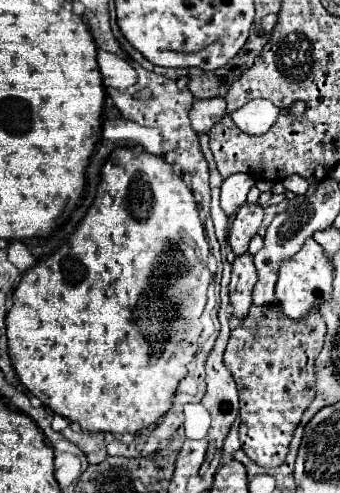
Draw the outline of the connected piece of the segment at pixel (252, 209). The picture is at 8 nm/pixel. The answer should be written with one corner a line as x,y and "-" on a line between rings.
254,203
240,205
228,231
228,241
236,255
242,255
248,251
248,243
258,233
260,225
262,225
262,207

